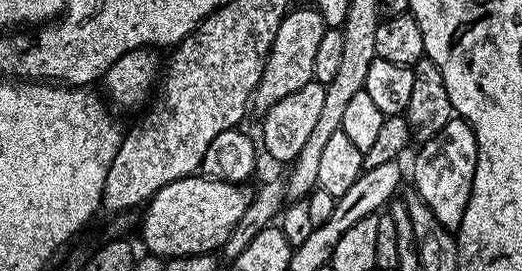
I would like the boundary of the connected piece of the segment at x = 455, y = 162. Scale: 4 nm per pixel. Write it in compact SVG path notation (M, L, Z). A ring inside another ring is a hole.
M453 118L433 139L422 141L415 156L415 169L409 176L415 179L414 191L433 210L441 226L458 230L461 218L469 206L473 190L473 174L477 170L477 138L471 125L464 120Z

